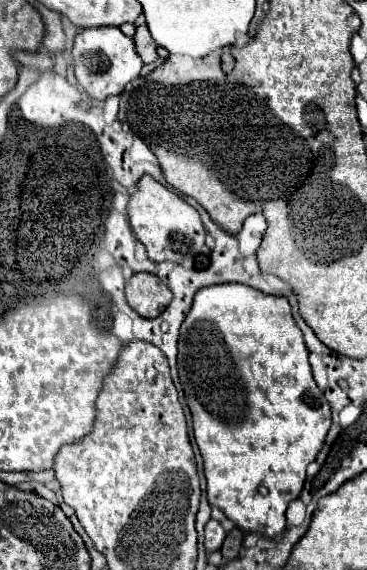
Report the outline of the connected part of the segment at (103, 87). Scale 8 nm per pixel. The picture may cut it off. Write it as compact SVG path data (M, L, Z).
M94 27L80 31L72 49L72 63L80 87L100 101L104 101L108 95L122 93L126 83L136 79L144 67L140 55L136 53L134 39L124 35L120 27Z

